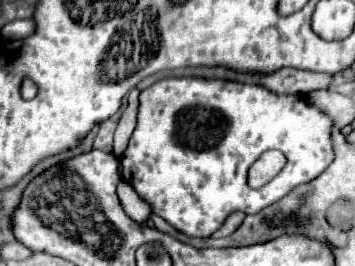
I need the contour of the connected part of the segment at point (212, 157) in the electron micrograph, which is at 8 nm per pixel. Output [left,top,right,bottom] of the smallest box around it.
[120,77,334,237]

